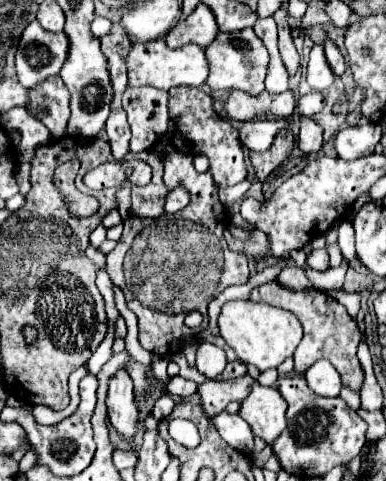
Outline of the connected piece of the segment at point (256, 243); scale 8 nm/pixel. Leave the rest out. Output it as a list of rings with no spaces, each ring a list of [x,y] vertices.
[[[224,230],[224,238],[232,250],[252,256],[256,262],[262,262],[262,260],[266,258],[266,252],[268,252],[268,240],[266,240],[266,234],[260,232],[260,230],[254,230],[248,242],[234,240],[232,234],[230,234],[228,230]]]

